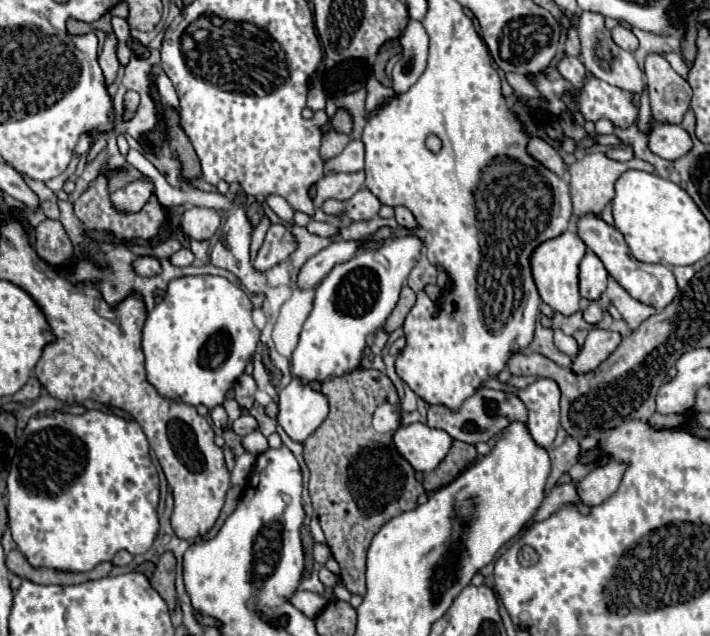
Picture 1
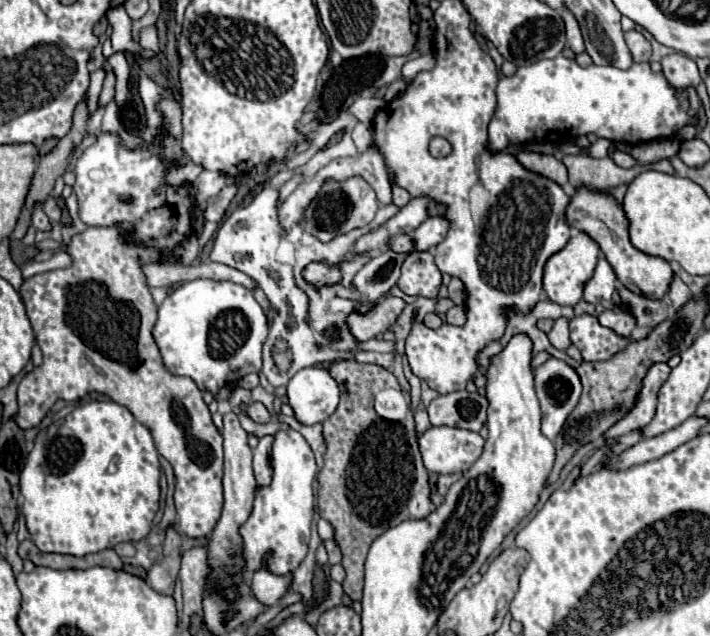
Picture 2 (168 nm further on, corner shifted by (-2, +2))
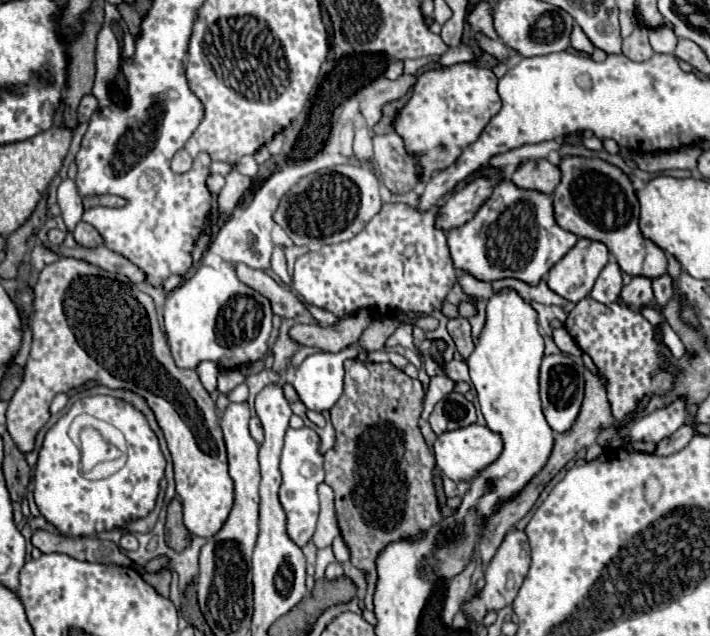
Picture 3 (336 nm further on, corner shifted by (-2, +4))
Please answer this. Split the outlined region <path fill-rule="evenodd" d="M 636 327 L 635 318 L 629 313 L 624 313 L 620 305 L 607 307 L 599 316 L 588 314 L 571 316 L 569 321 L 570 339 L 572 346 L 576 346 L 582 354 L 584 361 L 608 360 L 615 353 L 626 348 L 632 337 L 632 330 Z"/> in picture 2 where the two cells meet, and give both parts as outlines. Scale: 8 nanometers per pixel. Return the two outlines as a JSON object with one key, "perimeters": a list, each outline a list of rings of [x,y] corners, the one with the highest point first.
{"perimeters":[[[[620,305],[607,307],[604,312],[597,317],[600,326],[613,330],[619,337],[632,337],[632,330],[636,327],[635,318],[629,313],[624,313]]],[[[588,314],[571,316],[569,330],[572,346],[579,349],[584,361],[608,360],[631,341],[600,326],[597,318]]]]}

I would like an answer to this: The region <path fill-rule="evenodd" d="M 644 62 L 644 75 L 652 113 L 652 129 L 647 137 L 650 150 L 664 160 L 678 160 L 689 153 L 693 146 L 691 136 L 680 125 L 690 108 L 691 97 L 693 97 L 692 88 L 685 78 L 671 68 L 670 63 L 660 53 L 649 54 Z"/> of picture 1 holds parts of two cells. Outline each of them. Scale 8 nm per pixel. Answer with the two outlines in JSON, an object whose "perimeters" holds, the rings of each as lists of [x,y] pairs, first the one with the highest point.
{"perimeters":[[[[660,53],[649,54],[644,62],[652,119],[661,124],[680,125],[693,97],[690,84]]],[[[652,119],[652,129],[647,139],[650,150],[664,160],[678,160],[693,146],[693,140],[683,126],[661,124],[655,119]]]]}

